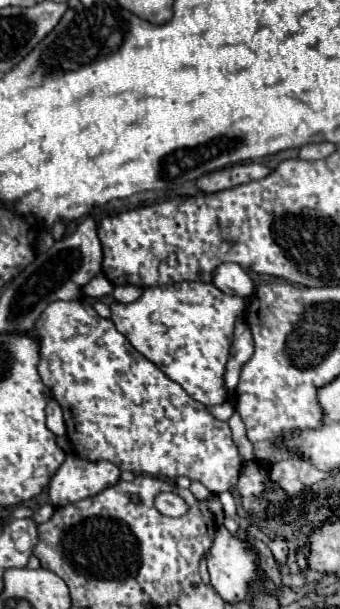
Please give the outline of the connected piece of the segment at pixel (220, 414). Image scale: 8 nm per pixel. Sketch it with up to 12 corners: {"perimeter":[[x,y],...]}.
{"perimeter":[[230,403],[210,407],[212,415],[220,421],[228,421],[234,409]]}

